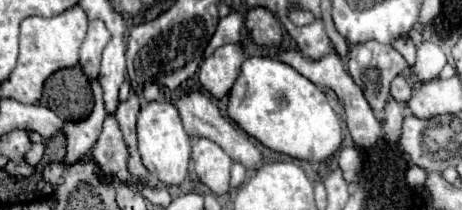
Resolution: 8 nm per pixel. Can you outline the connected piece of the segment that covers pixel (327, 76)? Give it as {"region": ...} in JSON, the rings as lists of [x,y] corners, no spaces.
{"region":[[[282,50],[278,52],[276,56],[280,62],[286,62],[290,64],[296,72],[304,74],[308,80],[312,80],[316,86],[324,84],[328,88],[332,88],[338,96],[338,100],[344,104],[344,110],[346,110],[346,124],[348,124],[348,130],[350,130],[350,136],[356,144],[356,148],[370,148],[376,144],[376,140],[382,136],[382,126],[380,126],[380,120],[376,116],[376,112],[370,108],[368,100],[364,98],[362,90],[358,84],[354,84],[354,80],[350,78],[350,74],[346,70],[342,70],[342,64],[340,64],[340,58],[336,52],[328,54],[326,58],[322,60],[310,60],[310,58],[304,58],[298,50]]]}

